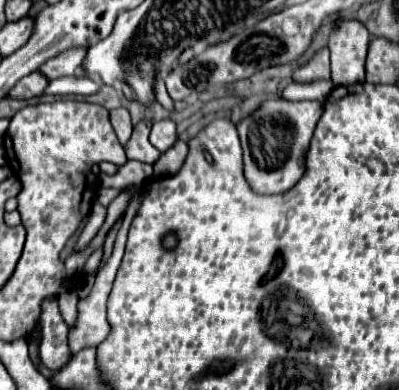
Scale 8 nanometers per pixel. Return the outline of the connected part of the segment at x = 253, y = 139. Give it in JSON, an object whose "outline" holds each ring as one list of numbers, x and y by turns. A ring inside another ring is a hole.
{"outline":[[271,97,237,123,243,145,245,177,255,193,285,193,301,179,305,173,305,155,321,113,321,101,287,101,283,97]]}

